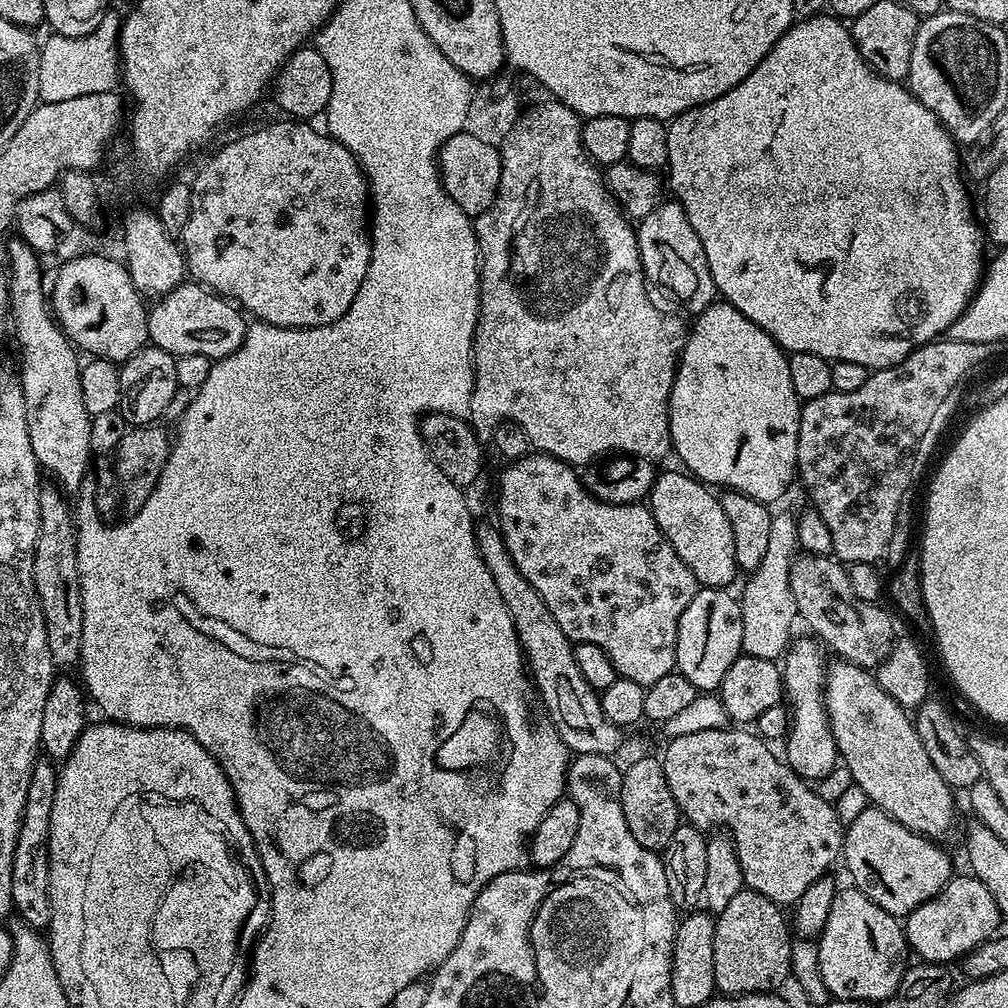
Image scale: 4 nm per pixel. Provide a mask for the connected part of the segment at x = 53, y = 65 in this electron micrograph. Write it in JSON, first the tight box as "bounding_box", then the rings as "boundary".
{"bounding_box":[38,11,122,104],"boundary":[[[105,11],[102,22],[98,22],[98,30],[90,30],[82,38],[66,38],[65,36],[49,35],[48,41],[43,41],[40,50],[40,65],[38,66],[38,86],[40,100],[46,104],[66,102],[66,98],[82,98],[82,94],[98,94],[110,92],[117,87],[122,76],[122,61],[120,59],[120,26],[121,13]]]}

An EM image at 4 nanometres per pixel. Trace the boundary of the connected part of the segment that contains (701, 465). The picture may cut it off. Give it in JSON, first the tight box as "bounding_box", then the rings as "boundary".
{"bounding_box":[668,302,802,505],"boundary":[[[713,302],[695,317],[696,320],[690,324],[690,331],[684,341],[684,351],[680,353],[680,363],[676,366],[676,377],[672,393],[668,399],[668,417],[670,418],[670,438],[672,439],[672,452],[681,460],[683,467],[697,480],[709,485],[717,486],[724,490],[741,492],[750,498],[759,500],[761,504],[771,505],[772,500],[776,500],[788,487],[797,475],[796,455],[798,454],[798,426],[800,425],[800,410],[802,402],[794,394],[794,386],[790,382],[790,366],[788,356],[779,344],[766,334],[742,310],[738,310],[734,305],[727,302]]]}

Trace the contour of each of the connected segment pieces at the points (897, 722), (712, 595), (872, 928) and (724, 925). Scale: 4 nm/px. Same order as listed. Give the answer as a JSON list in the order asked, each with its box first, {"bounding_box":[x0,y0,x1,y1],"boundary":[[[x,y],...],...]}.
[{"bounding_box":[824,658,956,841],"boundary":[[[841,658],[833,661],[827,665],[824,678],[824,709],[828,711],[828,724],[836,739],[839,759],[852,775],[851,783],[859,786],[875,807],[894,817],[902,826],[930,840],[943,841],[943,836],[956,824],[956,800],[952,797],[955,795],[942,774],[934,770],[934,762],[930,762],[930,754],[926,754],[926,746],[922,746],[922,738],[916,733],[913,717],[882,690],[869,669],[859,668]]]},{"bounding_box":[675,587,742,694],"boundary":[[[701,587],[678,622],[675,671],[690,678],[694,687],[704,694],[719,689],[726,670],[742,654],[742,610],[739,599],[730,593],[722,588]]]},{"bounding_box":[818,887,910,1001],"boundary":[[[841,887],[837,891],[834,906],[830,906],[830,918],[826,918],[826,926],[820,931],[818,937],[818,962],[822,982],[826,986],[829,997],[837,1000],[891,1001],[904,977],[906,967],[904,955],[909,955],[910,952],[901,921],[879,908],[859,888],[847,887]]]},{"bounding_box":[714,890,793,996],"boundary":[[[751,890],[734,894],[734,899],[716,917],[714,926],[714,982],[716,992],[725,996],[744,996],[747,992],[771,992],[780,990],[784,979],[792,971],[793,933],[788,933],[790,920],[784,917],[785,909],[770,898]]]}]

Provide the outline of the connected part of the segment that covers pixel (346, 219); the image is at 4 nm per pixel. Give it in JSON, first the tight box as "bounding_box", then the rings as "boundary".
{"bounding_box":[182,118,372,328],"boundary":[[[280,118],[269,128],[248,132],[237,140],[220,148],[208,160],[208,165],[200,172],[197,180],[191,181],[192,205],[190,222],[182,234],[182,248],[186,253],[186,268],[193,281],[199,282],[213,292],[235,302],[245,313],[253,312],[257,321],[273,324],[279,328],[322,328],[342,318],[366,278],[371,262],[372,242],[370,239],[370,185],[368,177],[360,166],[360,161],[346,146],[342,146],[323,131],[315,132],[308,122],[297,122],[292,118]]]}

